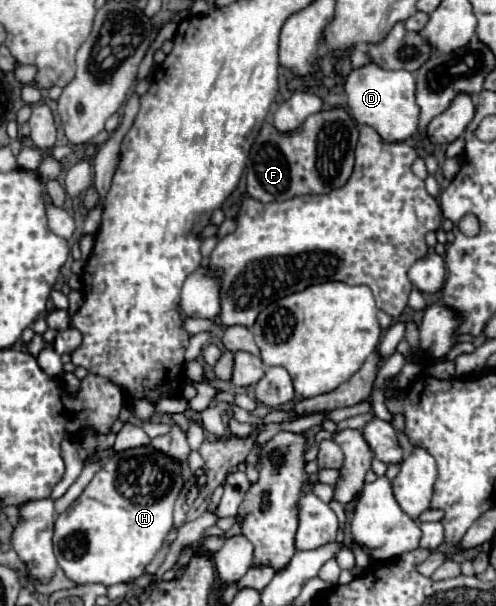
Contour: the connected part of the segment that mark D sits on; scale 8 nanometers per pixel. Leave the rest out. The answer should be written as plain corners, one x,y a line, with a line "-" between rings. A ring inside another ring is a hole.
368,63
348,75
344,89
352,117
374,127
384,141
406,141
416,133
420,111
416,105
416,79
410,71
384,71
376,63

